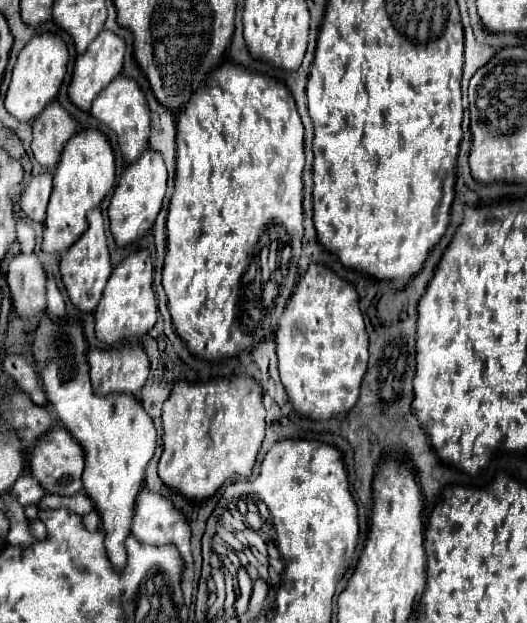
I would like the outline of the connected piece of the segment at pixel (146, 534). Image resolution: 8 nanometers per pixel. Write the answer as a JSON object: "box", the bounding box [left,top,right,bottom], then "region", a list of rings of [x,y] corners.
{"box":[130,483,192,597],"region":[[[144,483],[138,497],[136,497],[136,505],[134,505],[134,517],[132,517],[132,527],[130,527],[132,535],[142,541],[142,543],[152,543],[152,545],[166,545],[166,543],[174,543],[184,559],[184,593],[186,597],[190,597],[192,593],[192,555],[190,555],[190,527],[188,527],[188,519],[172,505],[172,501],[168,497],[164,497],[162,493],[150,491],[148,485]]]}

